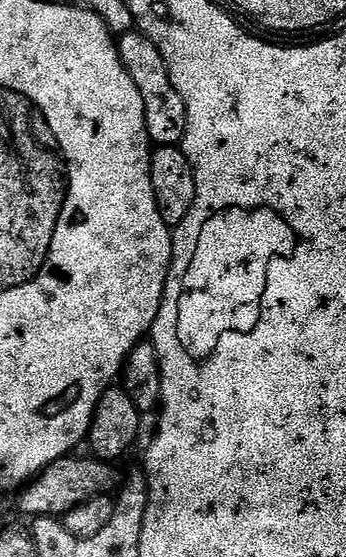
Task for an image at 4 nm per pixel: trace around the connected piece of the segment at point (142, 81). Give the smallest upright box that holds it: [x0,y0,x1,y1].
[117,32,186,147]

